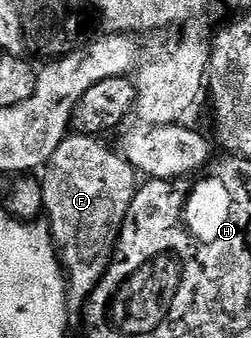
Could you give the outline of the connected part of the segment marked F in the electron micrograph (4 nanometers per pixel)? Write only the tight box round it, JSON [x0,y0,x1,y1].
[42,133,138,312]

